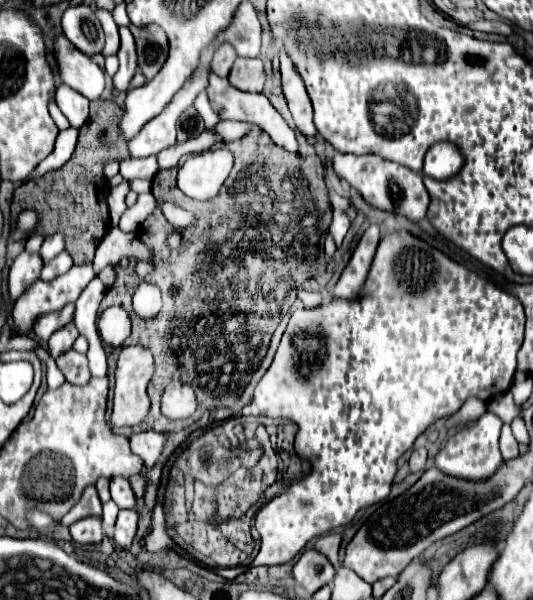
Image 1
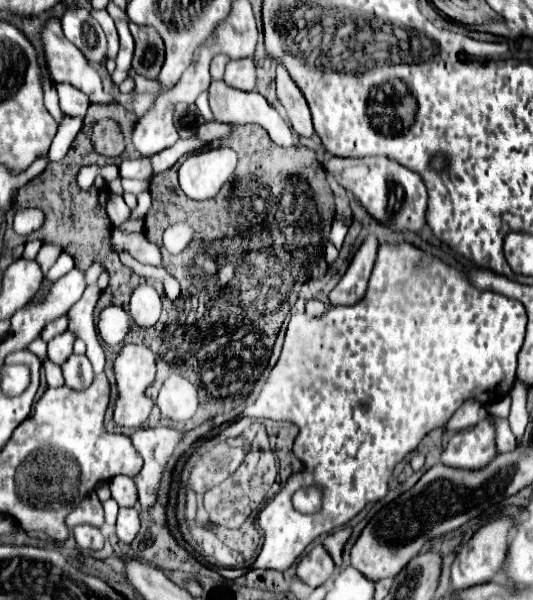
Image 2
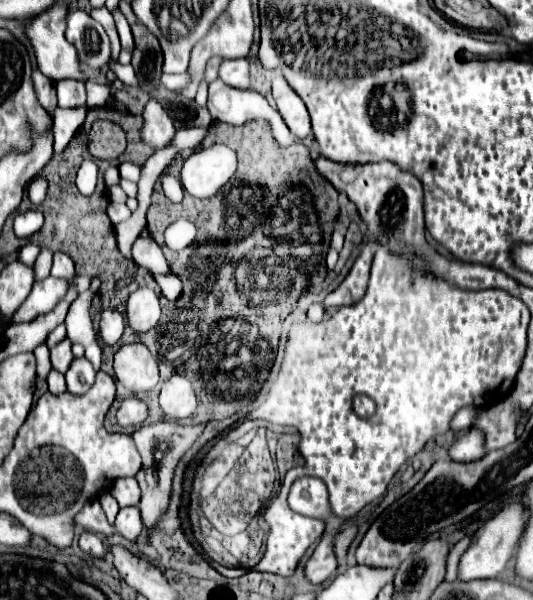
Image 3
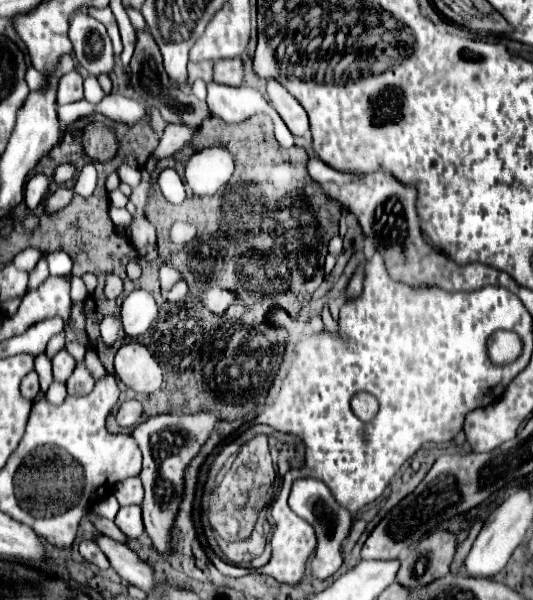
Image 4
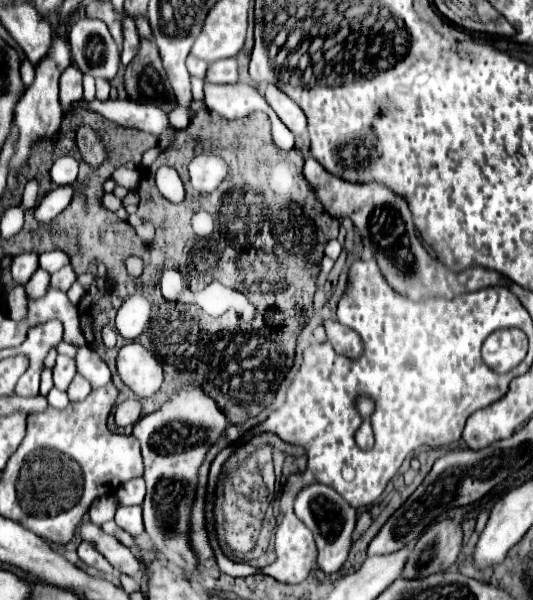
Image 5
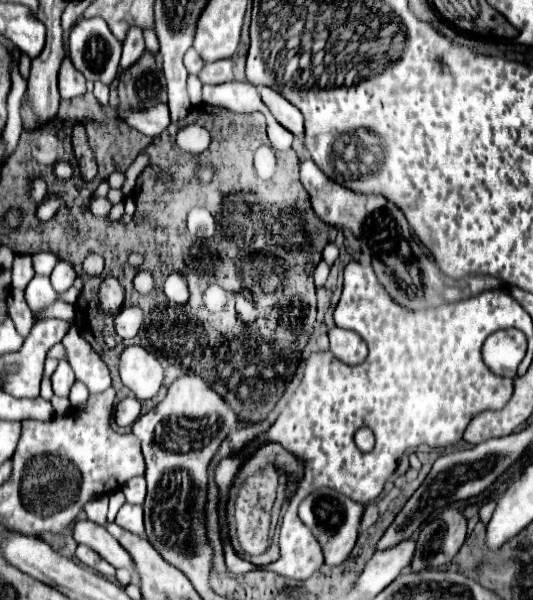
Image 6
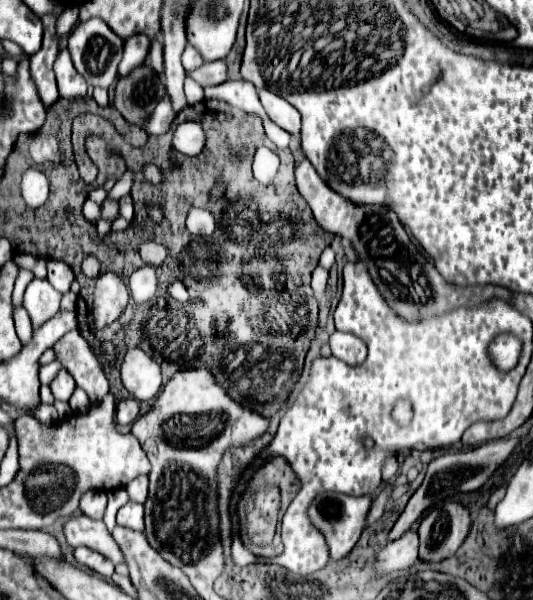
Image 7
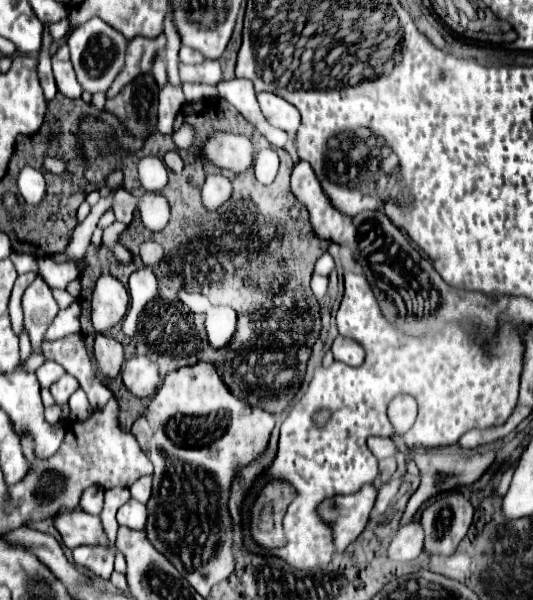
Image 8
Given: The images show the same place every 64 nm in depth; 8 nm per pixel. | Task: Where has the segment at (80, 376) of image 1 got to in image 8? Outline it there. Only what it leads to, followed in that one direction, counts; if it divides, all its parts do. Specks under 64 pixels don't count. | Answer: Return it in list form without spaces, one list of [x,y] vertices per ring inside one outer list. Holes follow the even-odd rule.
[[[76,390],[72,396],[70,396],[70,420],[72,422],[80,422],[80,420],[86,420],[94,410],[92,406],[88,404],[88,398],[84,396],[82,390]]]

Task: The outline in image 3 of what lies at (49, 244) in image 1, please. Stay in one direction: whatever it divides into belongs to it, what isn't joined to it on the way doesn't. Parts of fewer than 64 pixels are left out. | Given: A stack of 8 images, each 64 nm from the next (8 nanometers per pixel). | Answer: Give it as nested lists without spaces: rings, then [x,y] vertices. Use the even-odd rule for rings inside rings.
[[[42,248],[40,256],[38,256],[36,264],[34,264],[34,270],[36,270],[36,282],[40,282],[40,280],[44,280],[44,278],[48,278],[48,276],[50,276],[52,254],[54,254],[52,250],[48,250],[48,248]]]

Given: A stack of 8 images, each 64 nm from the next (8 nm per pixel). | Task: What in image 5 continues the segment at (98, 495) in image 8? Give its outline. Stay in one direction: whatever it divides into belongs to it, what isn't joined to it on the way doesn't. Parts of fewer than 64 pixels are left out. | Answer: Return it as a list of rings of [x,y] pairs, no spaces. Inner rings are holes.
[[[104,496],[100,500],[94,500],[88,508],[88,514],[90,514],[90,520],[98,526],[102,526],[104,522],[112,520],[114,518],[114,512],[116,512],[116,506],[114,506],[114,498],[112,496]]]

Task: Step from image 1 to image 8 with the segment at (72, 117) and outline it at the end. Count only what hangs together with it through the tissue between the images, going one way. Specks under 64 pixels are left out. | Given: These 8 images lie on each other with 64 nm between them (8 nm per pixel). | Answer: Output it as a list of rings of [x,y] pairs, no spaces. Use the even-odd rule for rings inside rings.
[[[62,44],[58,48],[58,52],[52,56],[52,70],[54,70],[54,78],[56,78],[56,84],[58,84],[58,90],[64,96],[68,96],[68,98],[80,98],[82,86],[76,80],[76,74],[74,74],[66,44]]]

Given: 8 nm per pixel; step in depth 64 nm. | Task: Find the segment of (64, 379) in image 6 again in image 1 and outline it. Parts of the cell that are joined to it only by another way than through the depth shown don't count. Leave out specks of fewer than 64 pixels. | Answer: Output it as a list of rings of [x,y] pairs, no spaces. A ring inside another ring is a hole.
[[[68,324],[68,326],[60,328],[60,330],[56,330],[52,334],[52,338],[48,340],[48,352],[50,352],[50,356],[56,360],[64,352],[68,352],[72,348],[72,344],[74,344],[76,338],[78,338],[78,330],[74,328],[74,324]]]

